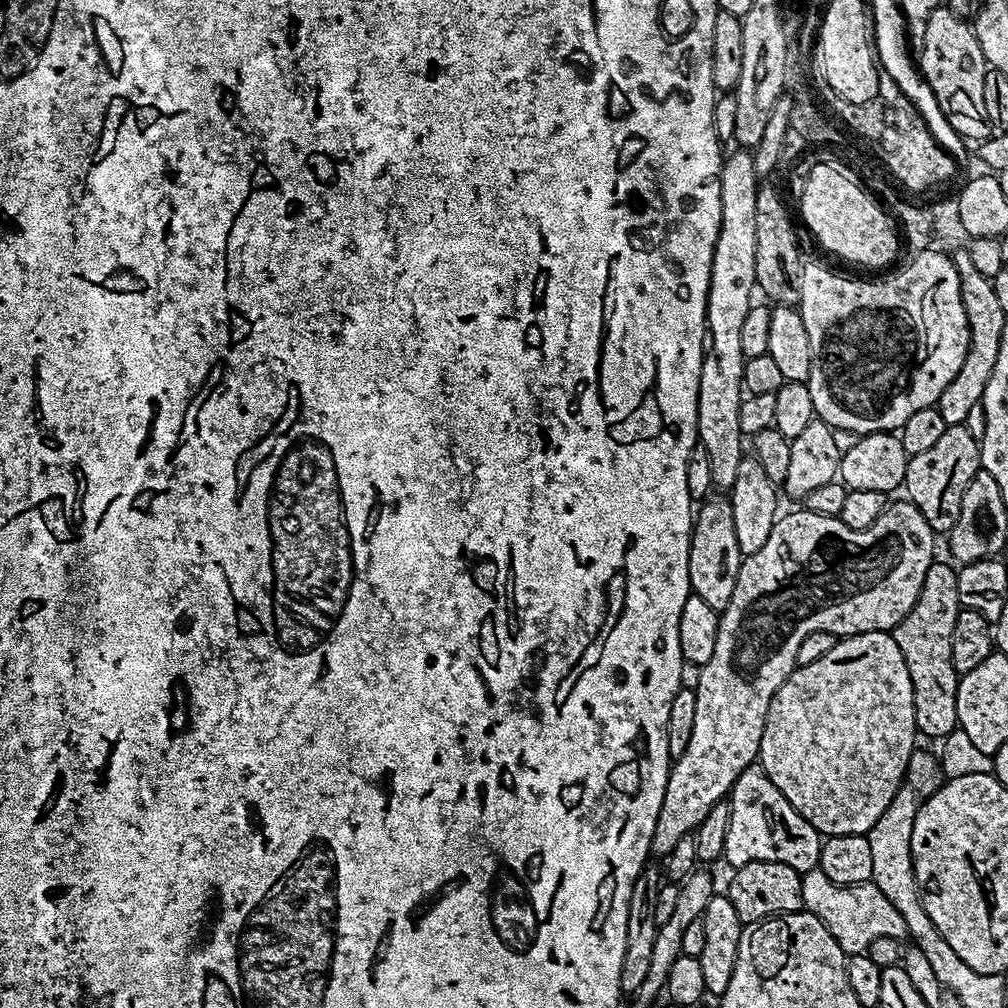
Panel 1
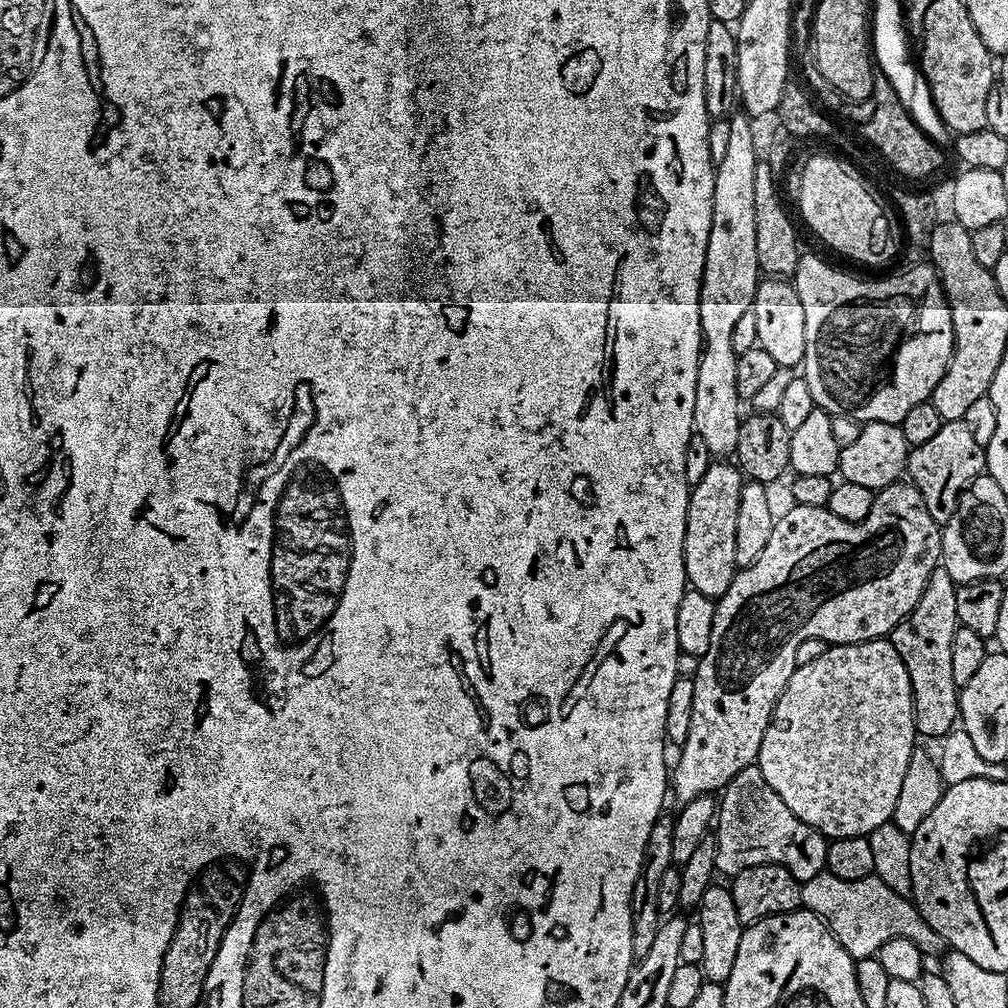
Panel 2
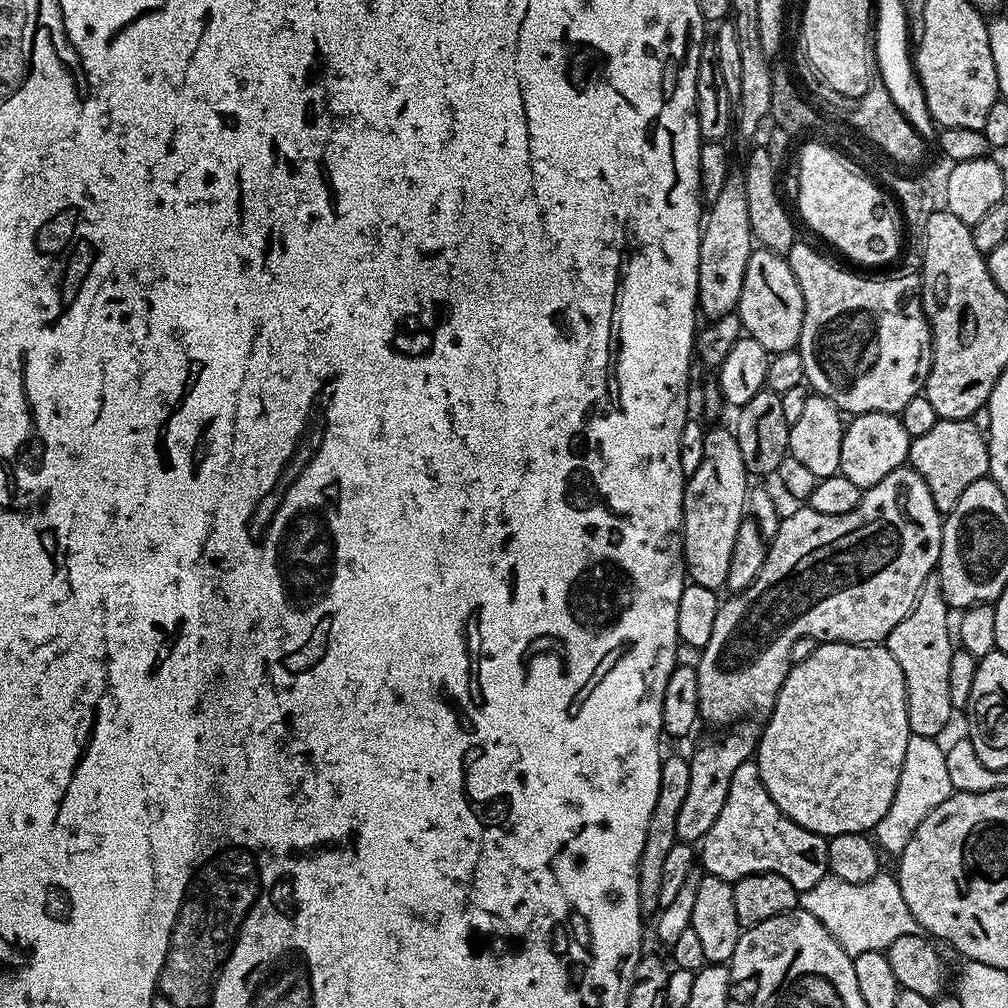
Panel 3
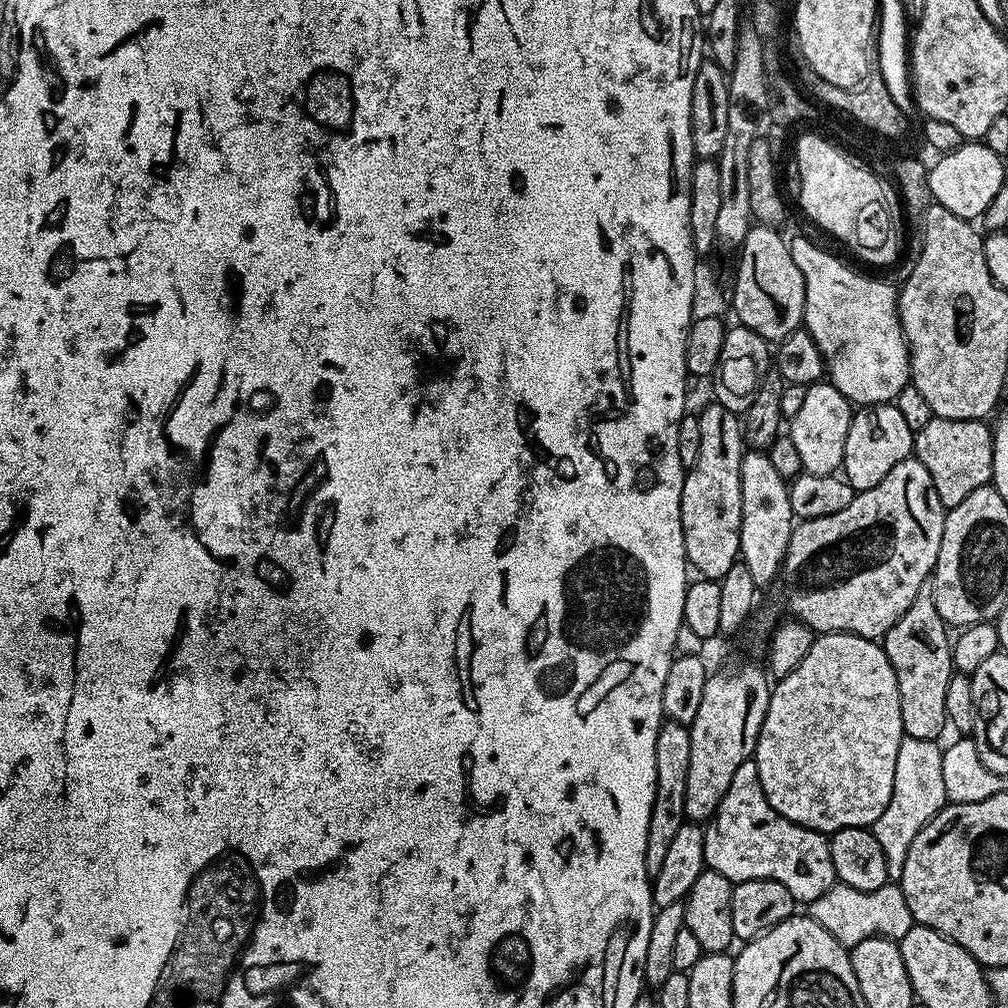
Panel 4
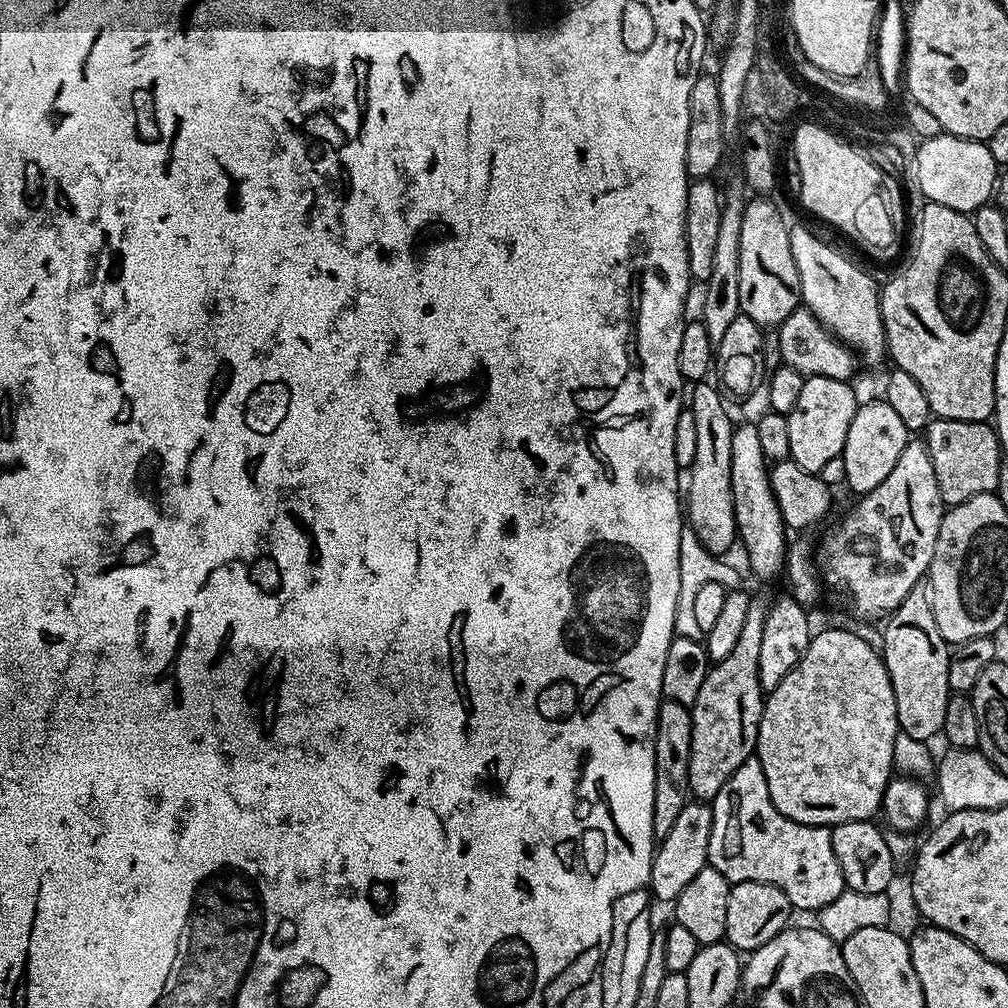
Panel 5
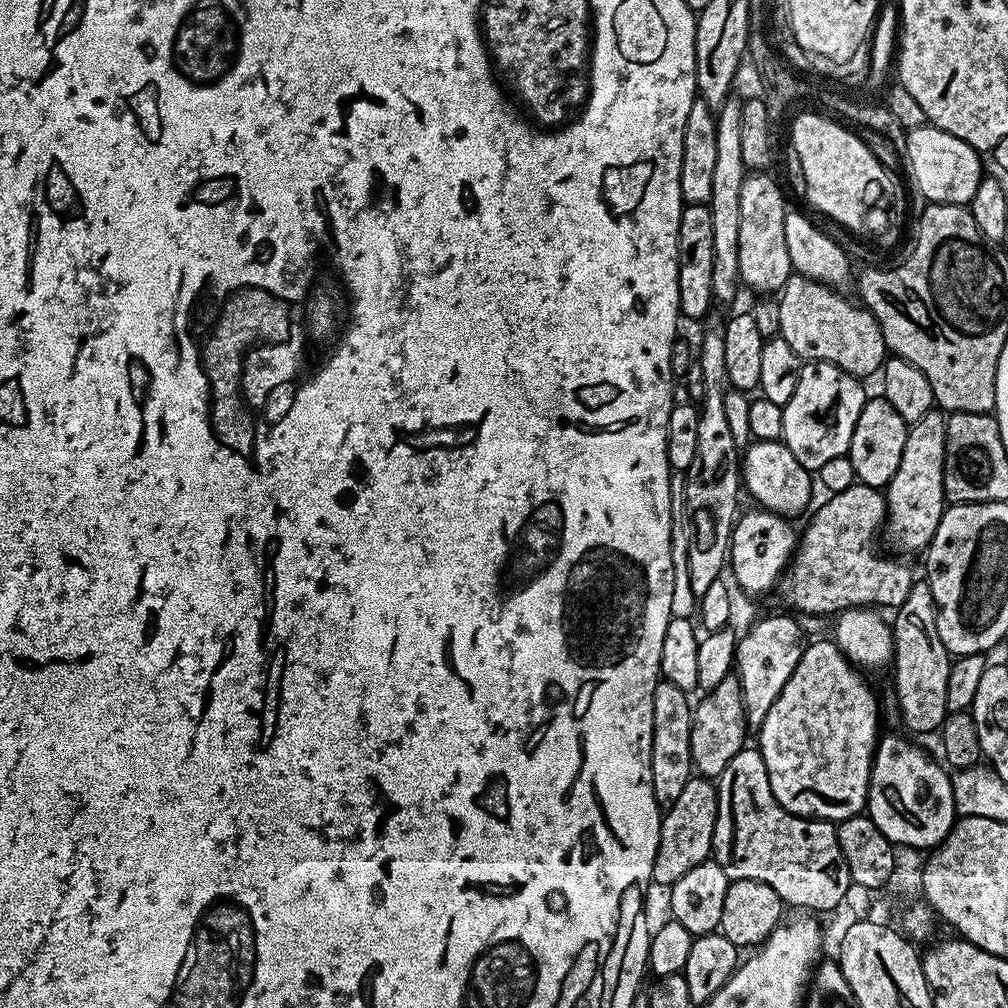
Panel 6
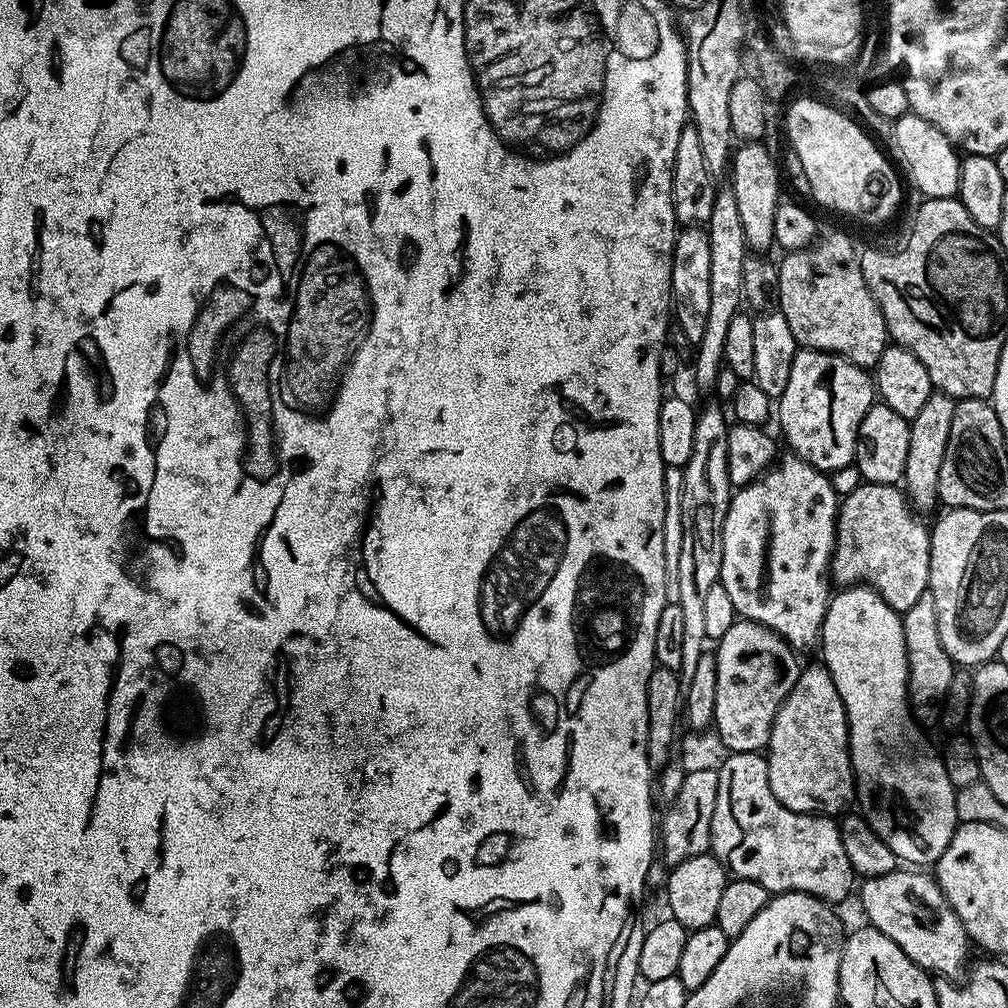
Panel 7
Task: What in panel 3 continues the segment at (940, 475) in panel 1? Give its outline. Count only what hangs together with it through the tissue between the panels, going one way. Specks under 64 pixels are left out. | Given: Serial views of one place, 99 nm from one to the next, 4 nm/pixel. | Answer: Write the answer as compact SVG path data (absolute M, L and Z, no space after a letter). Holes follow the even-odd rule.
M937 419L934 427L926 434L911 437L907 463L930 486L930 498L941 514L947 514L958 506L962 490L970 482L978 482L989 475L988 441L985 433L975 428L972 420Z

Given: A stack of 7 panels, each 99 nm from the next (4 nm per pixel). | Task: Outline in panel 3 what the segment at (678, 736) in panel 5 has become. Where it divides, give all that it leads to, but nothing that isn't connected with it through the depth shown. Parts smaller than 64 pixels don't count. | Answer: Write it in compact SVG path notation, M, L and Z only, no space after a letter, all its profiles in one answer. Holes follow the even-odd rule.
M665 755L660 762L658 778L658 798L654 802L654 810L650 814L650 822L646 826L646 842L642 846L642 854L638 862L638 898L641 913L655 913L660 908L662 894L662 865L666 862L671 848L677 844L676 827L678 814L682 810L682 801L690 787L690 760L685 756Z

